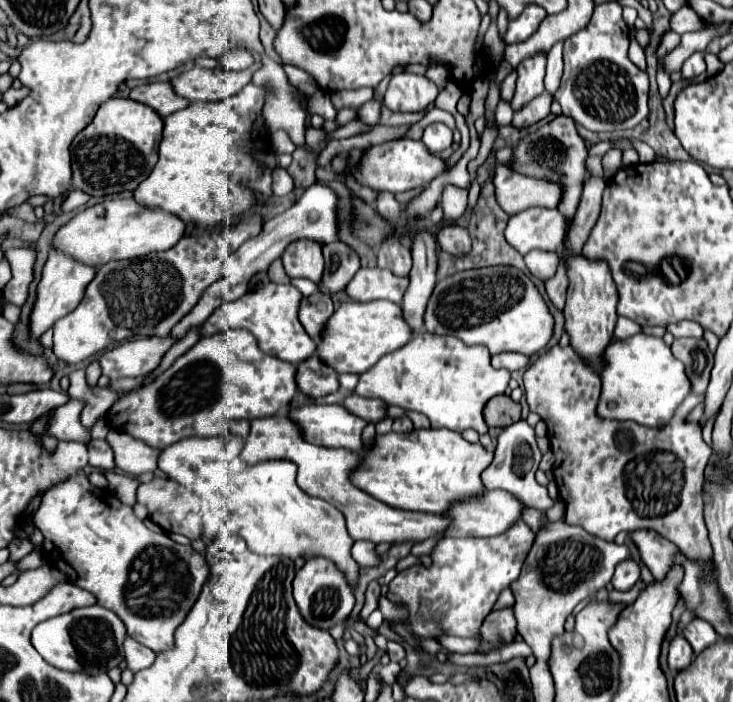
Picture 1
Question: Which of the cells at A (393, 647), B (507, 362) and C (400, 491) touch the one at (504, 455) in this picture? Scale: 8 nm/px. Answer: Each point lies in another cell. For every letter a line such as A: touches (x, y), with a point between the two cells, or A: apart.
A: apart
B: apart
C: touches (485, 469)

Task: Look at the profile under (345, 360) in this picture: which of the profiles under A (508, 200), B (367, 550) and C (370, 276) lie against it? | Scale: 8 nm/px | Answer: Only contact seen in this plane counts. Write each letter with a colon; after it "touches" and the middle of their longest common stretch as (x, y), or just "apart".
A: apart
B: apart
C: touches (374, 299)

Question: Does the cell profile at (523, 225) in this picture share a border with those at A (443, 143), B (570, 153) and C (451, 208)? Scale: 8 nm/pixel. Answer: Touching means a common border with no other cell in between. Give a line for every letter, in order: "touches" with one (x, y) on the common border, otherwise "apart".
A: apart
B: touches (564, 213)
C: apart

